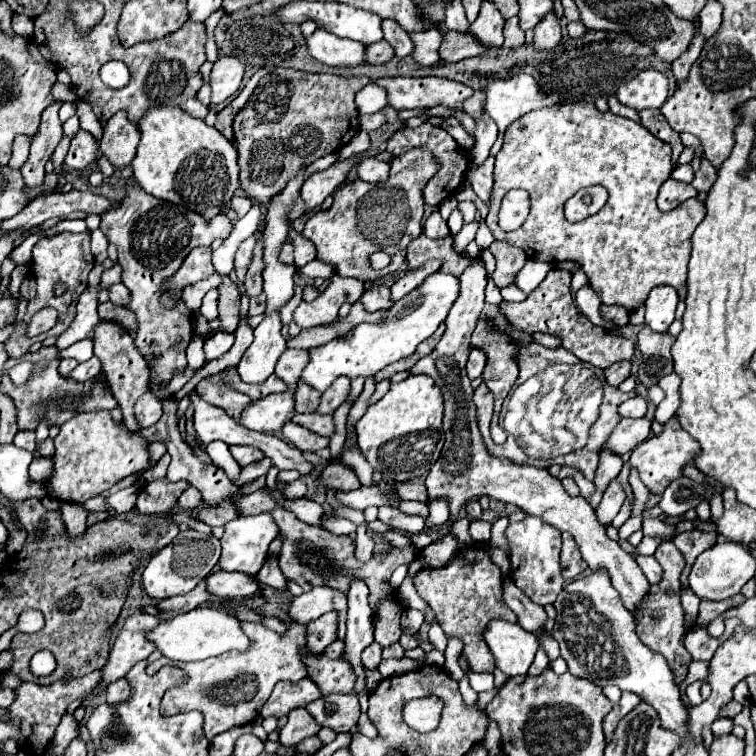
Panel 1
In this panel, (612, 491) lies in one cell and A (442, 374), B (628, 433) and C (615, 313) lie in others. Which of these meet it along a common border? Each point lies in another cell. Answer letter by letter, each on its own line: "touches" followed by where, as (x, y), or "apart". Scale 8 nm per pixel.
A: touches (597, 518)
B: apart
C: apart

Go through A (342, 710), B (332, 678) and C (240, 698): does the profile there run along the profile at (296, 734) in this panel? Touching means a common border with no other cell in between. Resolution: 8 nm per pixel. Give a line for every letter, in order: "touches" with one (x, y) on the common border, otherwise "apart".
A: touches (312, 717)
B: apart
C: apart

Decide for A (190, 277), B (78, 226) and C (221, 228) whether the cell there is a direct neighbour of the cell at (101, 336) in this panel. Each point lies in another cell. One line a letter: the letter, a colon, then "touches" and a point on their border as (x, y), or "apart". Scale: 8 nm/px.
A: apart
B: apart
C: touches (138, 349)

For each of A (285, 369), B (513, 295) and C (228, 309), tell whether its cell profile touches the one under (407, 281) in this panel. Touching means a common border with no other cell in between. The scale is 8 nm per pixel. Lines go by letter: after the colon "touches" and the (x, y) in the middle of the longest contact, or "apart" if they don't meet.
A: apart
B: apart
C: apart

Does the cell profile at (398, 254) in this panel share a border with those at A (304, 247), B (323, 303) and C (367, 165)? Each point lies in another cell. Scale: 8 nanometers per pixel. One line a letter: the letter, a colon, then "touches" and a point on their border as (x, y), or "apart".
A: touches (312, 242)
B: touches (349, 277)
C: touches (377, 182)

